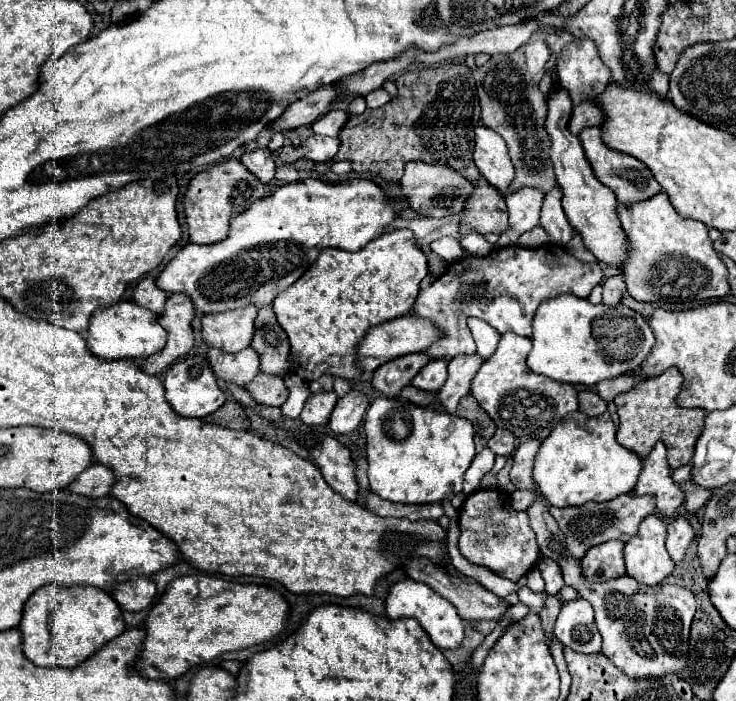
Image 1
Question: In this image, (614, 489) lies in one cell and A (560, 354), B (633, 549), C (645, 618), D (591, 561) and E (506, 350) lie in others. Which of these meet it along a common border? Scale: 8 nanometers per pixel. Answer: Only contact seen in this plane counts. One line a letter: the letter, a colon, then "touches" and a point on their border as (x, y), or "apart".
A: apart
B: apart
C: touches (544, 499)
D: apart
E: touches (558, 422)

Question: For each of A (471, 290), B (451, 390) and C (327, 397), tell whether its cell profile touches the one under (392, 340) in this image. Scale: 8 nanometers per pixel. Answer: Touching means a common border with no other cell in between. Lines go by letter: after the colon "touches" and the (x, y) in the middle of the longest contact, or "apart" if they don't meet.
A: touches (433, 323)
B: apart
C: apart

